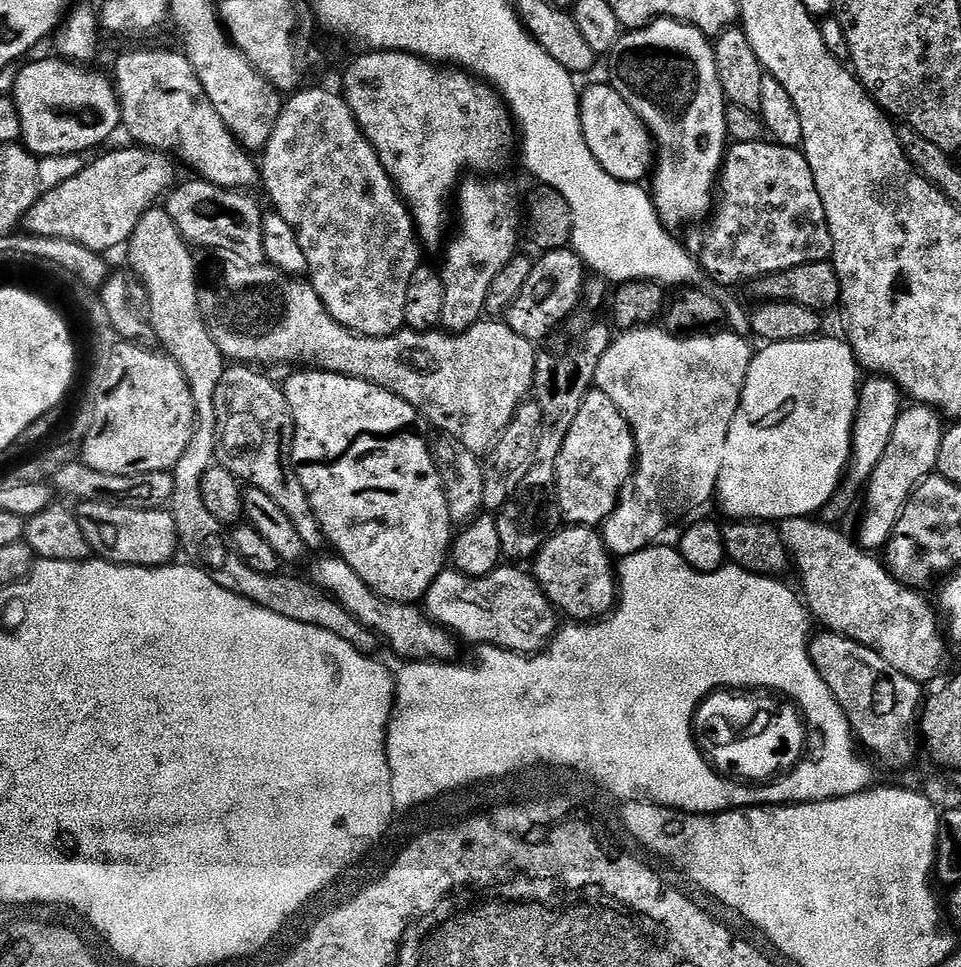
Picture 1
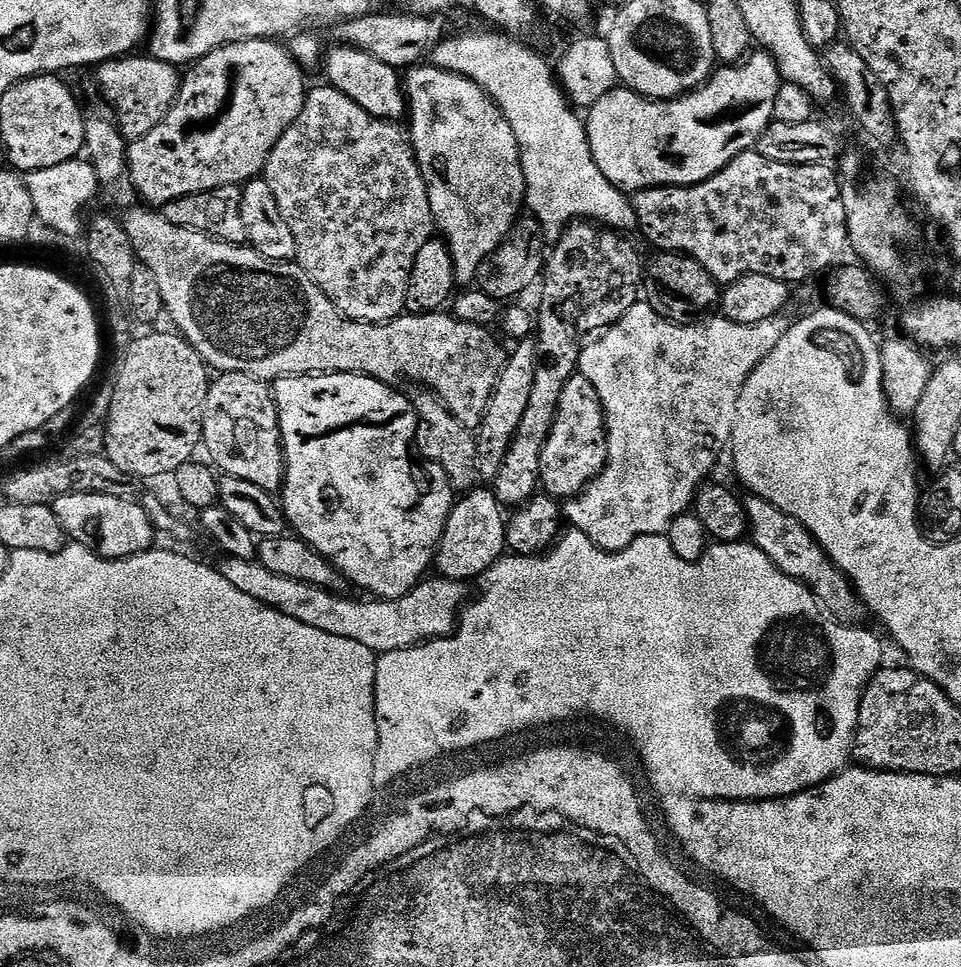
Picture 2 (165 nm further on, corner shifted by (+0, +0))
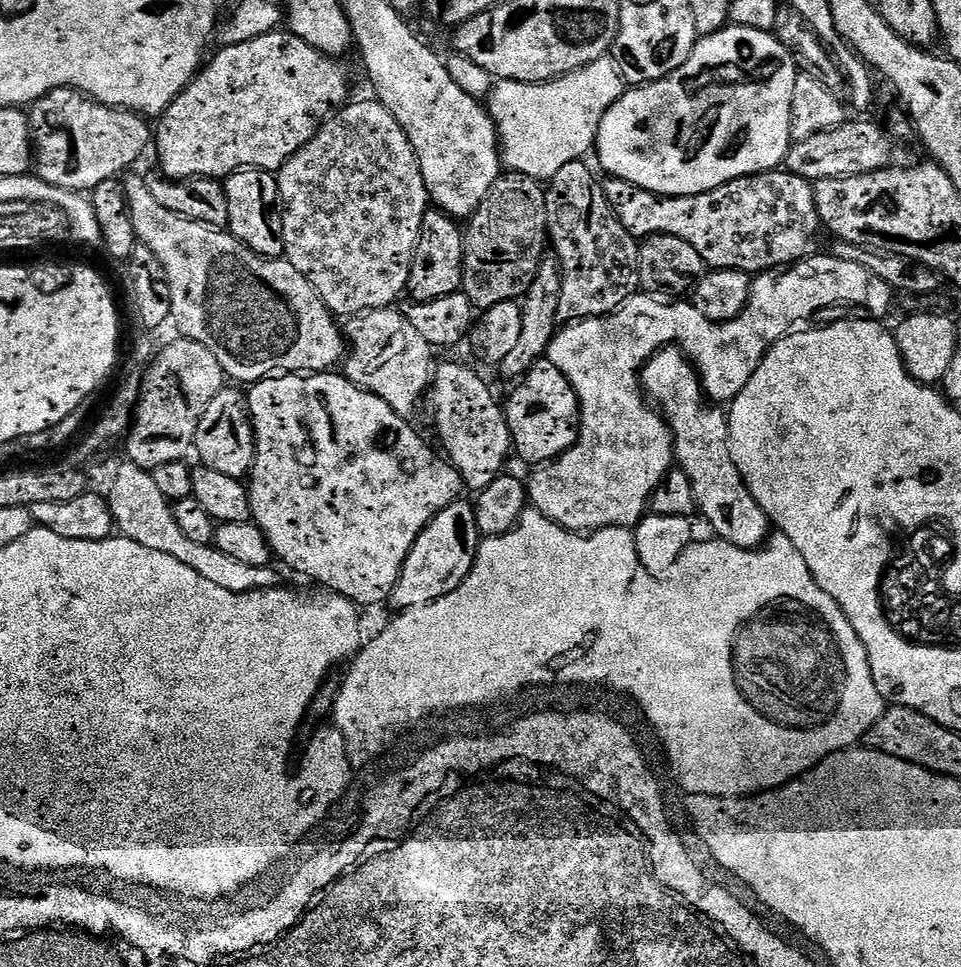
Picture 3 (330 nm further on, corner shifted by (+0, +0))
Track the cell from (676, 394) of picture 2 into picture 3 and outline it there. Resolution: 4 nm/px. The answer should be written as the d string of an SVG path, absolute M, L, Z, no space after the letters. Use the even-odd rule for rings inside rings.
M817 254L797 264L759 273L752 281L748 305L736 320L714 322L691 302L680 304L684 302L673 302L652 294L634 294L608 316L592 316L588 320L565 323L550 342L546 360L566 374L580 399L580 437L572 449L563 452L551 464L537 467L533 471L536 473L527 478L527 499L531 507L571 532L587 534L600 528L635 529L649 511L652 495L674 468L672 430L667 419L646 399L640 382L640 372L651 356L662 348L679 348L695 364L709 401L731 402L744 389L746 382L750 382L754 370L758 370L764 361L764 355L793 331L799 320L808 320L815 312L824 312L839 304L857 304L868 311L865 313L884 318L880 316L892 308L891 287L893 285L887 279L876 280L875 274L856 260Z

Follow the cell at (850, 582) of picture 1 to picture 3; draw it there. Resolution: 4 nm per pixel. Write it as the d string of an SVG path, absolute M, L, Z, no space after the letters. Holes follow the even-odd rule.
M675 346L662 348L644 365L640 382L647 399L663 413L672 430L674 460L694 486L699 515L708 519L716 531L713 533L726 543L739 548L761 547L769 539L770 521L734 466L725 409L710 403L695 364Z

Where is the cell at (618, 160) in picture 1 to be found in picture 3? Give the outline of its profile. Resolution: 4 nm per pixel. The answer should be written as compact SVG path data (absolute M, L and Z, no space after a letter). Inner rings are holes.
M729 23L728 27L718 30L710 36L701 36L696 41L696 45L692 48L692 53L690 58L686 58L686 62L679 68L677 72L672 72L664 80L656 80L653 84L642 84L639 86L632 86L625 91L624 95L618 98L618 102L614 102L614 106L610 106L610 110L606 110L606 114L602 118L600 123L600 129L596 135L596 142L594 145L595 151L598 153L600 151L600 164L609 173L609 177L615 178L617 180L625 180L630 182L634 186L638 186L642 190L647 192L653 192L656 196L697 196L703 192L712 192L718 186L722 186L726 182L731 180L737 180L743 176L753 176L759 172L770 172L779 169L781 165L785 163L788 159L788 150L792 147L794 141L792 138L792 103L794 102L794 88L796 86L796 77L798 75L798 60L794 55L793 49L784 43L780 39L779 35L773 34L772 32L764 32L761 28L751 28L745 24L734 24Z

